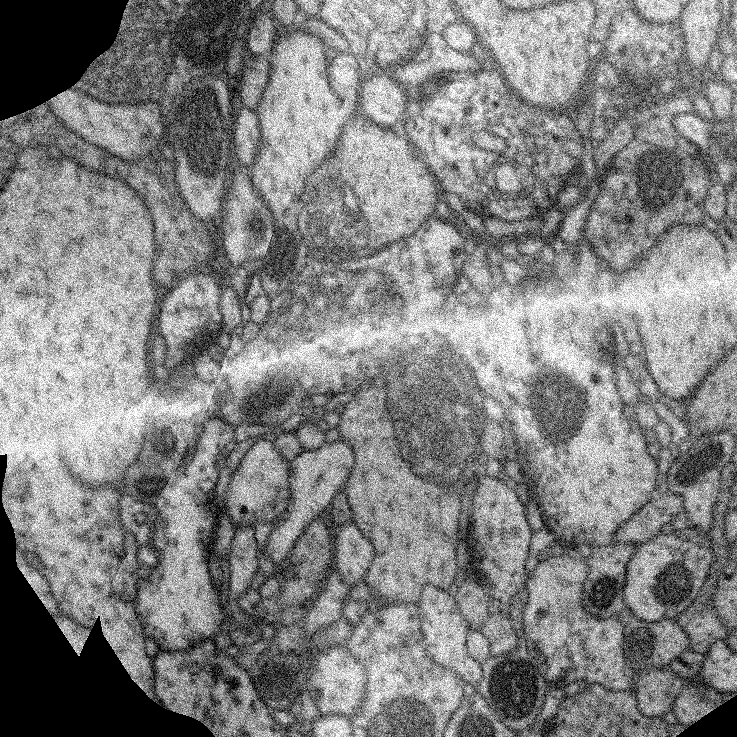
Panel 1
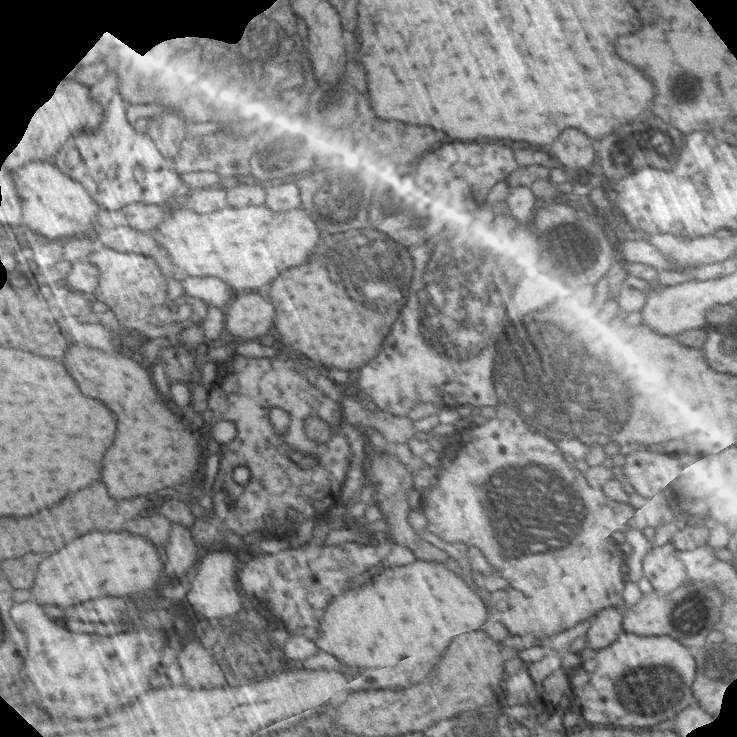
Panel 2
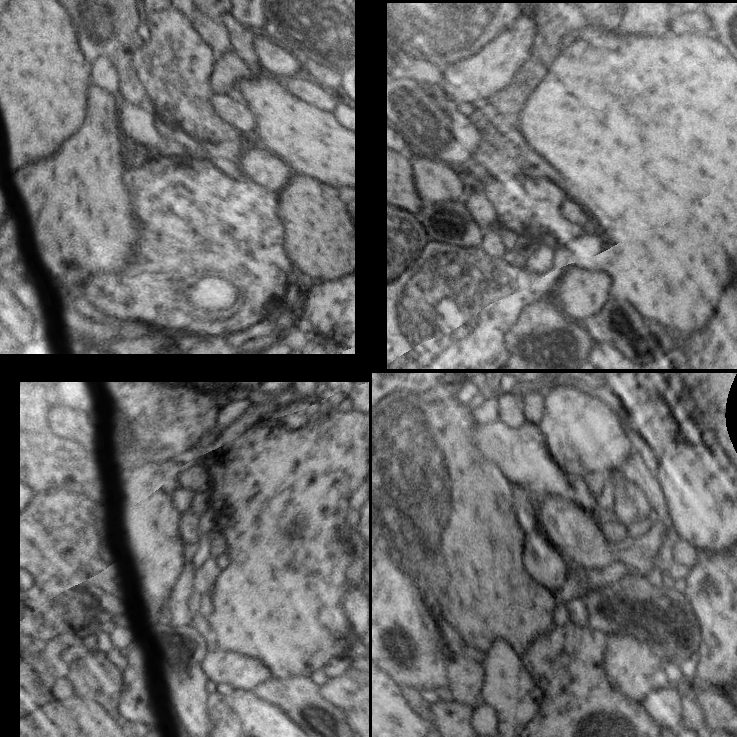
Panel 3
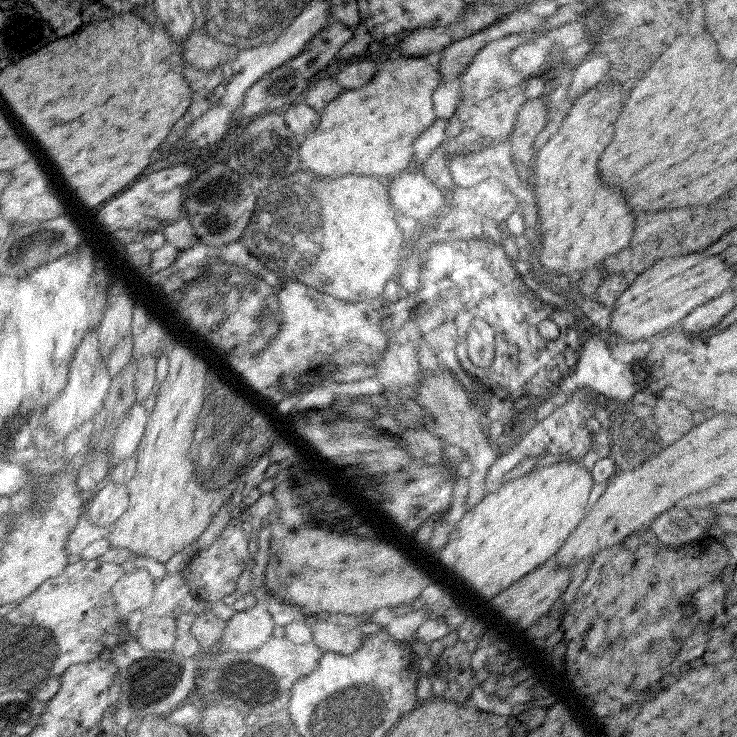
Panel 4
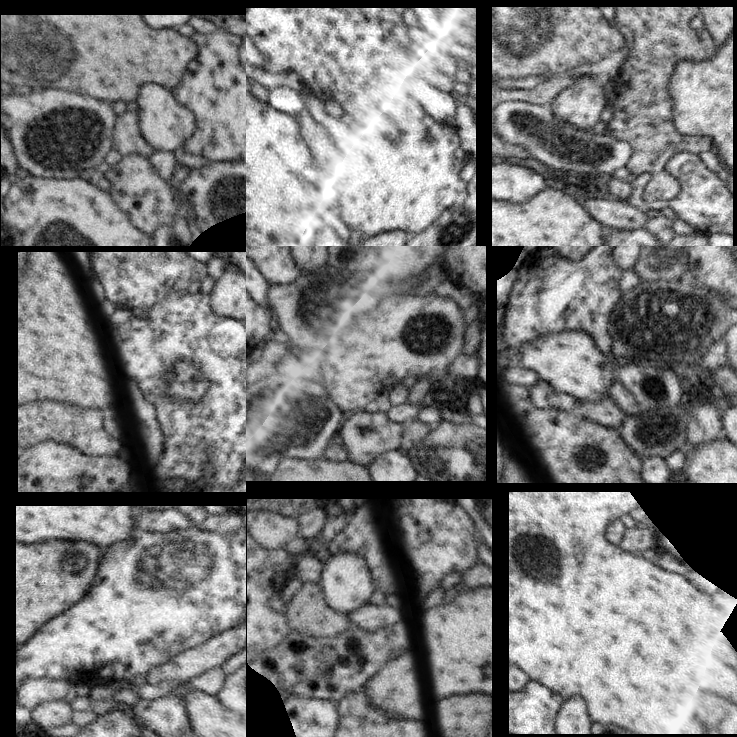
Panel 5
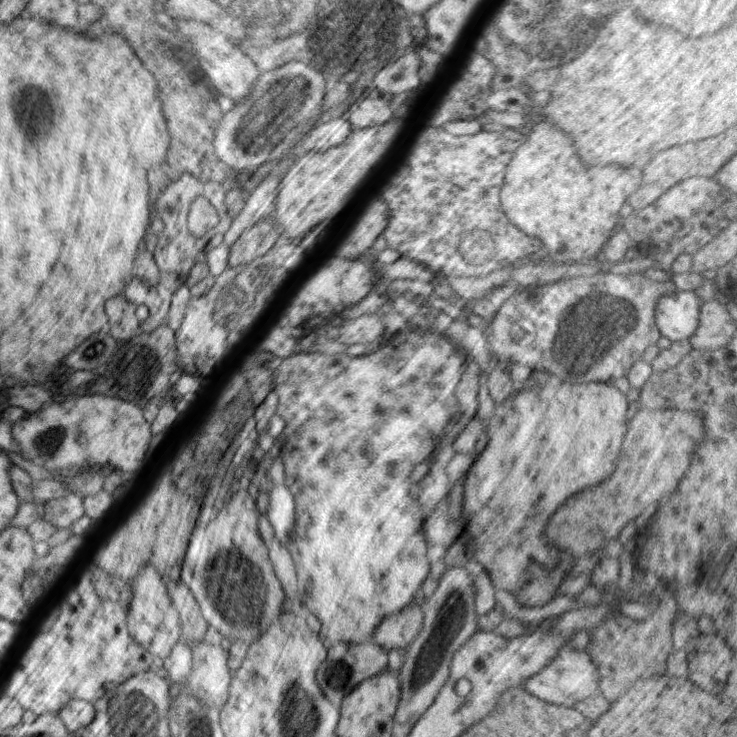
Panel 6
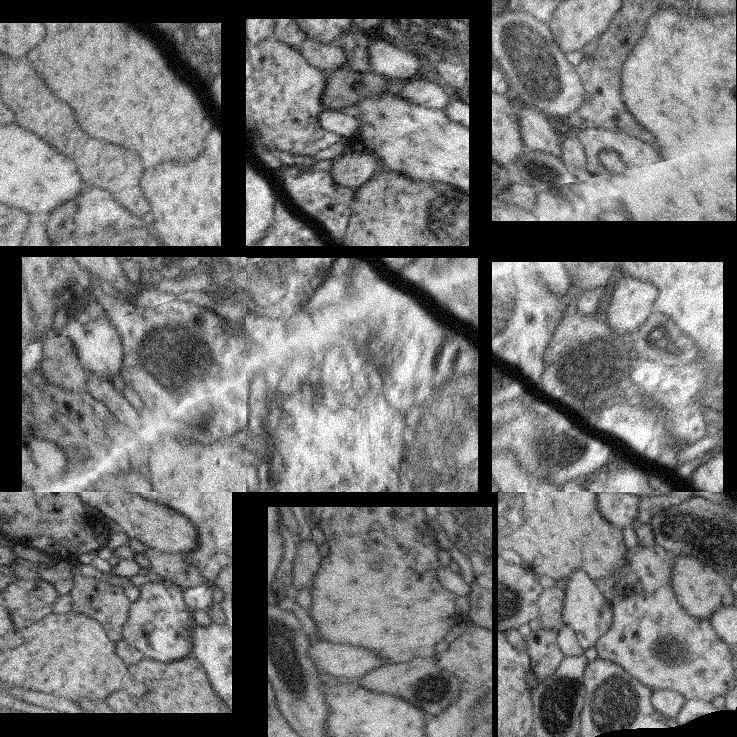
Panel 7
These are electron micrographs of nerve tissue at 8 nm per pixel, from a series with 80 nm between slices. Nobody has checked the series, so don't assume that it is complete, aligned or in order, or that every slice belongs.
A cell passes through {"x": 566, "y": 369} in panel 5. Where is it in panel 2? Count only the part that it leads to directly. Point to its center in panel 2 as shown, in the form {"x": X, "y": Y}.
{"x": 55, "y": 208}

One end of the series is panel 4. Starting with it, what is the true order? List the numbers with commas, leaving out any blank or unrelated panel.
4, 2, 1, 3, 7, 6, 5

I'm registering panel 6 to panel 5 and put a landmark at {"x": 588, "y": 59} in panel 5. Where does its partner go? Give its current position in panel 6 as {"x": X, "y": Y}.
{"x": 203, "y": 30}

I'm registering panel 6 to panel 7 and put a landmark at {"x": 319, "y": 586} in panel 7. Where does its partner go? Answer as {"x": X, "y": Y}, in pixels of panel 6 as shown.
{"x": 423, "y": 532}

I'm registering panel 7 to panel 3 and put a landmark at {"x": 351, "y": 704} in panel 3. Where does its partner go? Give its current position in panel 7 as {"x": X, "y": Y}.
{"x": 467, "y": 664}

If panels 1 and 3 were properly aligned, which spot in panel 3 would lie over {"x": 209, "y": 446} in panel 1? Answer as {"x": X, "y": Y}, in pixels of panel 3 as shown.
{"x": 610, "y": 362}

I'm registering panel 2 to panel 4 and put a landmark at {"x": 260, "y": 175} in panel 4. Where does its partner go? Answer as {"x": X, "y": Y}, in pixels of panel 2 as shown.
{"x": 349, "y": 211}

